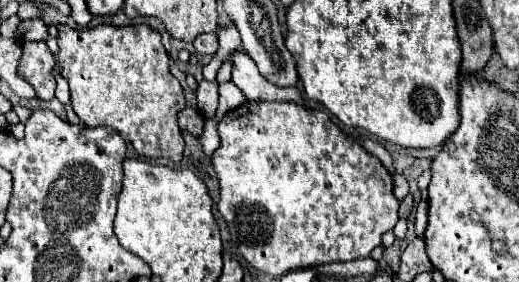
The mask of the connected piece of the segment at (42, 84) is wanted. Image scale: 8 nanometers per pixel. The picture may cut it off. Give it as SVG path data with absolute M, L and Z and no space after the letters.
M24 42L22 44L22 60L18 66L18 74L26 78L40 100L52 100L56 92L56 80L52 74L54 54L48 50L46 42Z

